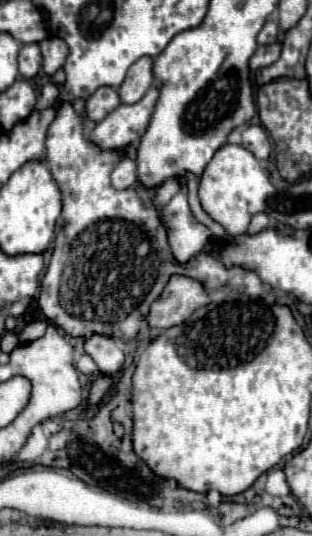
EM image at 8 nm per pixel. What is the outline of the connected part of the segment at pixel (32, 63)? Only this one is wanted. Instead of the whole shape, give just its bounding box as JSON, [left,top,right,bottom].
[18,43,42,79]

